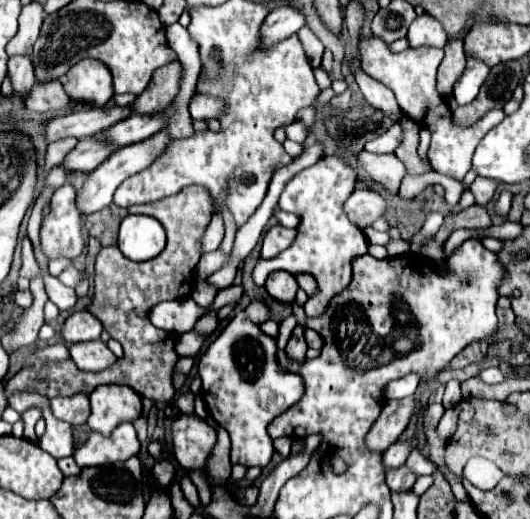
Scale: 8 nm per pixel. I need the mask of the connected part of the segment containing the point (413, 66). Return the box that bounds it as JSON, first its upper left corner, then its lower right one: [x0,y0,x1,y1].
[360,36,506,178]

